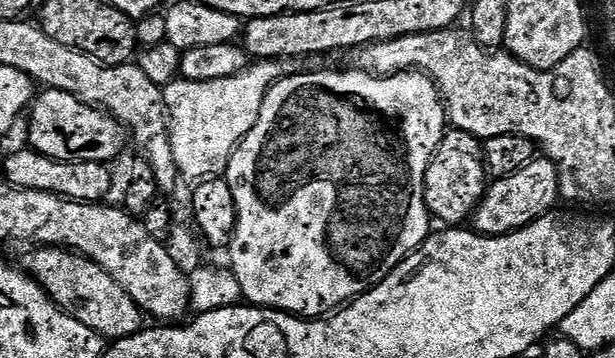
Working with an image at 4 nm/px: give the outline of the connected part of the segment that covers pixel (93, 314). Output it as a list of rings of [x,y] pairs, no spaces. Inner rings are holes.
[[[50,247],[47,250],[46,255],[38,261],[36,280],[65,313],[72,315],[80,323],[84,323],[84,327],[99,333],[103,339],[110,339],[110,337],[114,337],[113,339],[129,338],[133,337],[135,333],[143,332],[142,320],[144,320],[144,314],[142,309],[132,299],[130,292],[104,267],[100,267],[95,261],[89,261],[81,253],[69,249]]]

